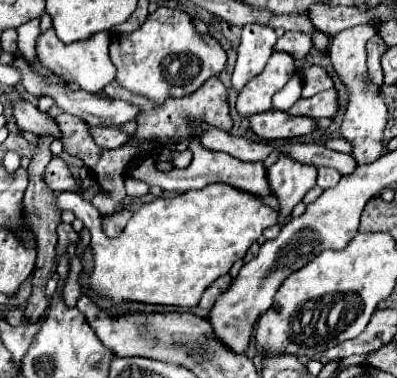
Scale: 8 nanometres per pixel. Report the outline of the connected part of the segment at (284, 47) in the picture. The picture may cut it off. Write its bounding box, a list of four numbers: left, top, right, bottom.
[275,31,311,59]

